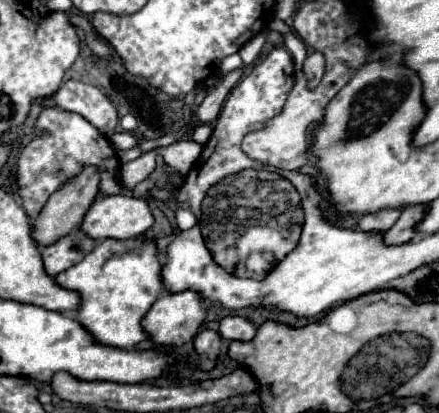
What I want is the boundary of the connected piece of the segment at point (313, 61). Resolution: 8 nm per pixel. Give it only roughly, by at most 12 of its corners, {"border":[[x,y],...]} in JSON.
{"border":[[321,53],[309,55],[303,63],[307,87],[313,91],[325,73]]}

